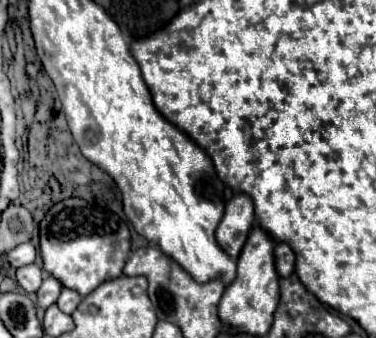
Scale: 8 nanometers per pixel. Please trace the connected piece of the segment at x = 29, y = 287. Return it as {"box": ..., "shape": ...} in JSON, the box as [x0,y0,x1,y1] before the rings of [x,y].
{"box":[17,265,43,293],"shape":[[[25,265],[21,269],[17,269],[17,283],[25,293],[37,293],[37,289],[41,287],[43,281],[43,273],[37,265]]]}

